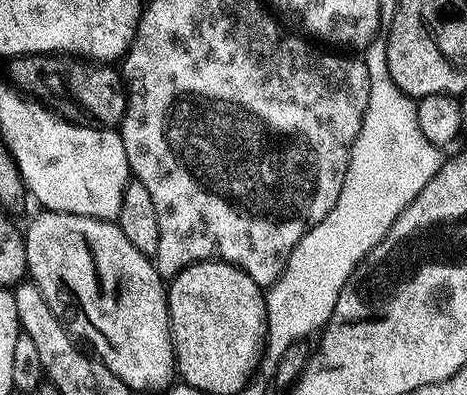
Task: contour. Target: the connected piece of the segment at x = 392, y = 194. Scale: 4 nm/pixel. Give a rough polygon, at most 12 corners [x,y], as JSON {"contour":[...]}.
{"contour":[[364,49],[368,109],[340,197],[265,292],[266,351],[325,328],[443,152]]}

